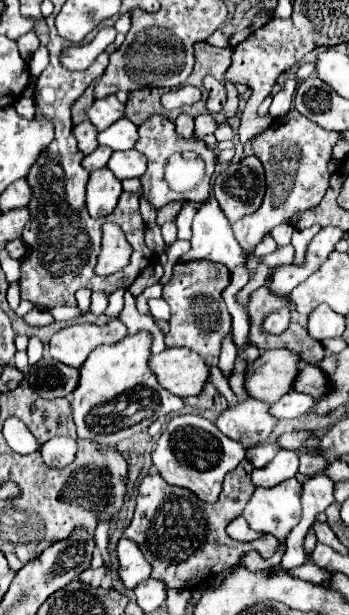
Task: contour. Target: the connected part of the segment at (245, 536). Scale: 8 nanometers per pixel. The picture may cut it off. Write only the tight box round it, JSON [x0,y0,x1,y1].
[228,516,260,542]

